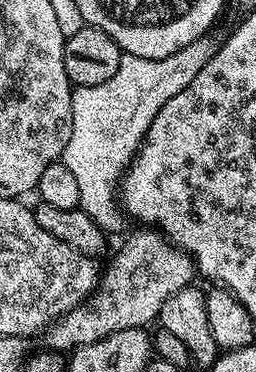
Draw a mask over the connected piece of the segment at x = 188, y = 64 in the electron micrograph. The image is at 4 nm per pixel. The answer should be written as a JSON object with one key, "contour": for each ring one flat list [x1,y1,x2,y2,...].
{"contour":[[207,35,201,36,189,43,189,47,181,47,181,51,165,59,141,59,141,55,123,53,117,75,93,87,80,85,72,92,73,135,61,160,79,181,79,208,99,224,104,234,122,231,125,214,117,200,117,190,123,175,139,150,157,111,161,111,161,107,165,107,165,103,169,103,177,91,185,91,185,87,193,83,197,71,209,63,217,48,216,42,211,42,209,38]]}

